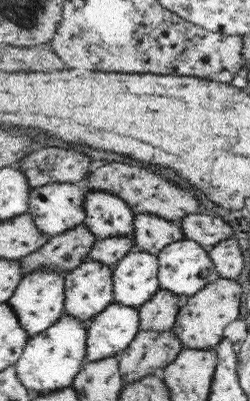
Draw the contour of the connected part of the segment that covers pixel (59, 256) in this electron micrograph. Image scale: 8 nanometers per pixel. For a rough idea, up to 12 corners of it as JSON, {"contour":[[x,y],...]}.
{"contour":[[79,224],[20,260],[26,273],[64,275],[88,259],[97,236]]}

